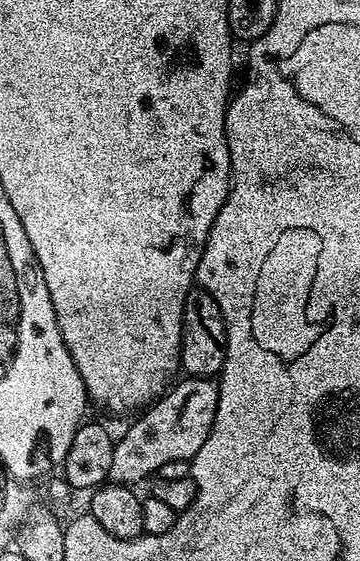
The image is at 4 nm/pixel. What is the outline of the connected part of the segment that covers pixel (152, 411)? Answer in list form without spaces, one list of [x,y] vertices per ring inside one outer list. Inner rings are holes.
[[[190,376],[176,383],[170,390],[164,391],[142,413],[140,420],[135,420],[127,428],[127,433],[115,441],[113,466],[109,466],[107,480],[112,484],[139,486],[146,476],[154,477],[165,466],[165,462],[192,460],[201,450],[213,418],[219,405],[219,386],[214,379],[206,376]],[[176,387],[176,388],[175,388]],[[175,388],[175,389],[174,389]],[[172,391],[172,392],[171,392]]]

